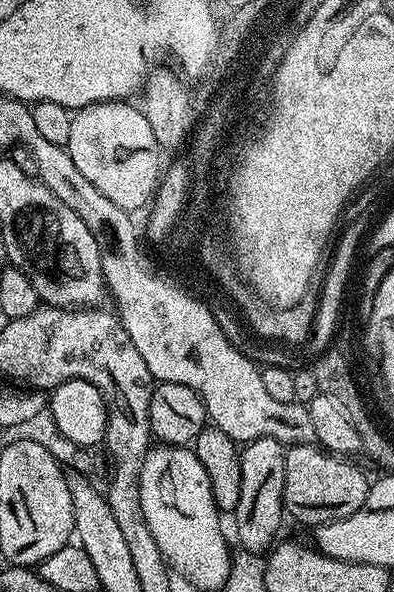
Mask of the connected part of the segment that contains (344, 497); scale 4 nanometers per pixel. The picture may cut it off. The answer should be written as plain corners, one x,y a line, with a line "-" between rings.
298,444
285,451
284,513
288,517
290,514
297,522
306,522
310,528
343,520
351,516
351,512
359,512
359,508
363,508
363,500
367,500
370,485
371,478
368,478
353,460
330,454
316,444

